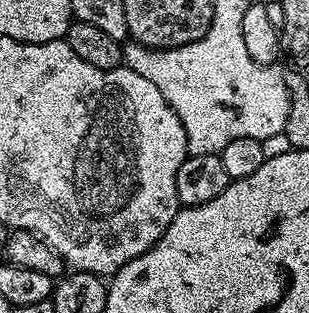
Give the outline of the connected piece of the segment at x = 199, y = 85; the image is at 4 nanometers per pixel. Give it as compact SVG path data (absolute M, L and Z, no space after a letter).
M219 23L212 24L210 33L207 36L197 39L188 45L182 45L176 49L153 49L146 45L137 45L127 43L123 45L123 59L126 68L137 71L137 75L145 75L145 79L149 79L149 83L153 83L153 87L157 87L157 91L161 91L161 95L165 95L165 99L181 99L181 123L187 132L187 152L190 155L209 155L210 153L219 154L229 143L233 143L233 139L257 139L258 141L267 143L270 142L270 137L275 137L284 132L287 128L287 116L289 115L289 107L291 106L291 93L287 89L287 79L284 70L275 68L271 63L260 63L255 61L249 51L245 51L245 43L241 39L241 31L237 27L231 27L223 33L223 29Z

